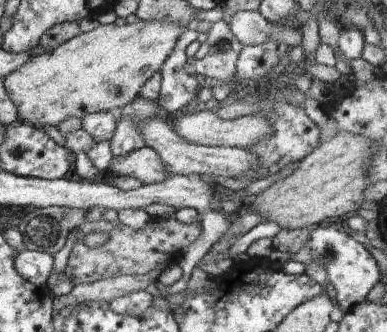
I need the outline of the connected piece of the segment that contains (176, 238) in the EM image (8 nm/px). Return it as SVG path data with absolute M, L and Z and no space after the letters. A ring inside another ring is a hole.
M175 213L171 218L157 217L150 218L143 229L138 229L137 226L127 226L121 219L116 222L101 220L99 222L86 222L77 232L76 244L73 246L71 255L68 259L68 266L65 270L65 275L72 276L75 282L84 282L88 278L107 279L118 275L144 275L150 270L155 269L160 263L169 259L177 262L181 257L182 249L189 246L201 234L201 224L197 221L192 224L183 224L175 218ZM93 231L102 231L109 234L109 240L98 248L90 248L84 244L85 236Z

